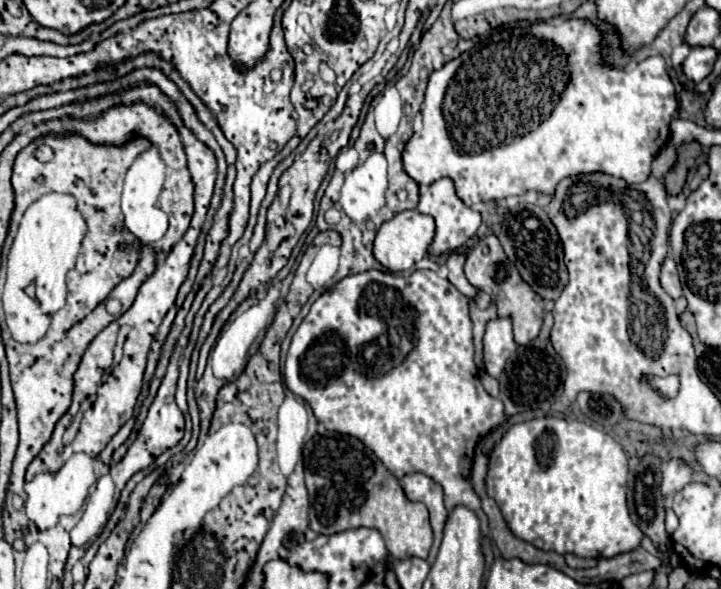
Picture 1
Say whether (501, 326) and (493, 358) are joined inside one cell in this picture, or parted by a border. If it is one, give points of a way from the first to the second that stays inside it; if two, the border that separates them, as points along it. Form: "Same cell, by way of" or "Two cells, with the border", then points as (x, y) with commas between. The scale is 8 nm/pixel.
Same cell, by way of (496, 341)

